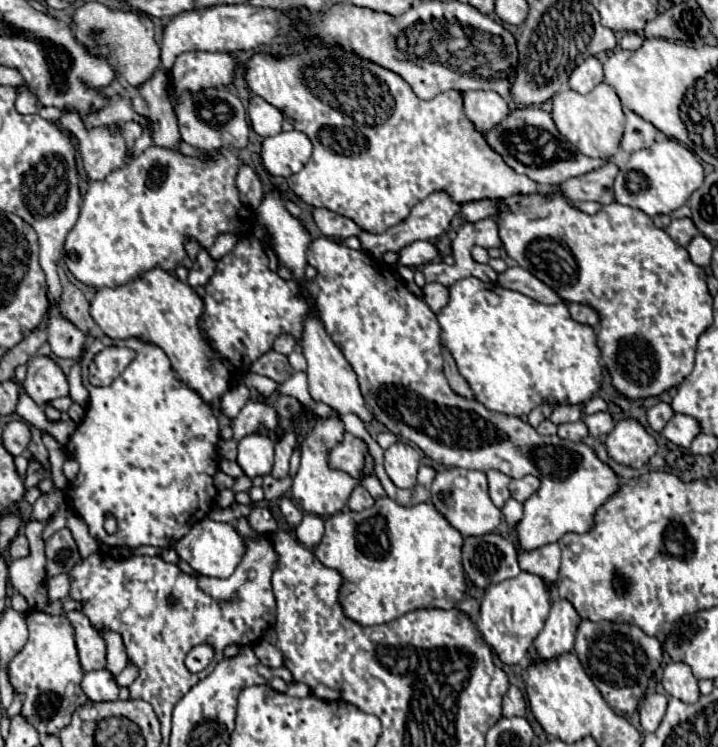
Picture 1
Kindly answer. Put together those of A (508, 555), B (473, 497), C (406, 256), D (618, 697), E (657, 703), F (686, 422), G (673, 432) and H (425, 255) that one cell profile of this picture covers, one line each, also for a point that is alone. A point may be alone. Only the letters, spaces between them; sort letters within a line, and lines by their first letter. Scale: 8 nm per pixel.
A
B
C H
D
E
F G

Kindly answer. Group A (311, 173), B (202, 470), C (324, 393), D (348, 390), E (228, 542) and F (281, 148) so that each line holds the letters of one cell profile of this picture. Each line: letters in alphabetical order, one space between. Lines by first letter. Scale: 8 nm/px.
A
B
C D
E
F

